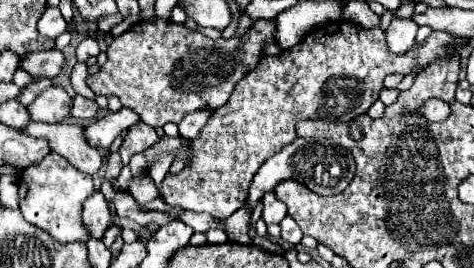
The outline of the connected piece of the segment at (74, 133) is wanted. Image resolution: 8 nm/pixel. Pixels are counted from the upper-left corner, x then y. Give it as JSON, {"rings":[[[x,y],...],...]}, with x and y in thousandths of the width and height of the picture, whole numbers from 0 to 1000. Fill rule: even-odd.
{"rings":[[[65,455],[57,463],[57,478],[44,478],[44,493],[70,515],[103,522],[112,567],[141,590],[162,634],[179,649],[200,649],[213,627],[213,575],[205,552],[192,552],[192,537],[184,537],[175,507],[175,470]]]}

